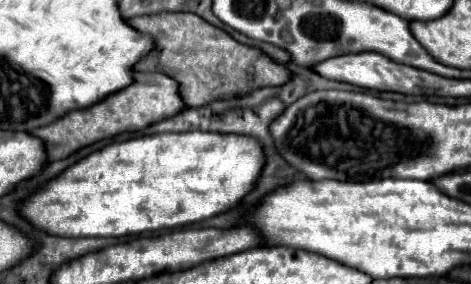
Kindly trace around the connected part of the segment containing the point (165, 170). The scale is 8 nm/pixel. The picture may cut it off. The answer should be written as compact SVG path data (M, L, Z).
M198 130L196 132L184 132L184 134L152 134L152 136L132 138L132 140L124 140L124 142L114 142L114 144L108 144L106 148L90 154L88 158L84 158L78 164L64 170L58 178L50 180L40 192L26 198L26 202L20 204L20 212L36 228L40 228L44 232L50 232L54 236L68 236L68 238L114 236L114 238L120 238L120 236L132 236L132 234L142 234L142 232L156 232L156 230L166 230L166 228L176 228L176 226L202 222L206 218L212 218L212 216L218 216L222 212L232 210L234 206L238 206L242 202L244 196L248 196L256 188L256 182L262 174L264 164L266 164L264 148L262 148L260 140L256 140L254 136L246 136L246 134L228 134L228 136L224 136L224 134L218 134L218 132L198 132Z

